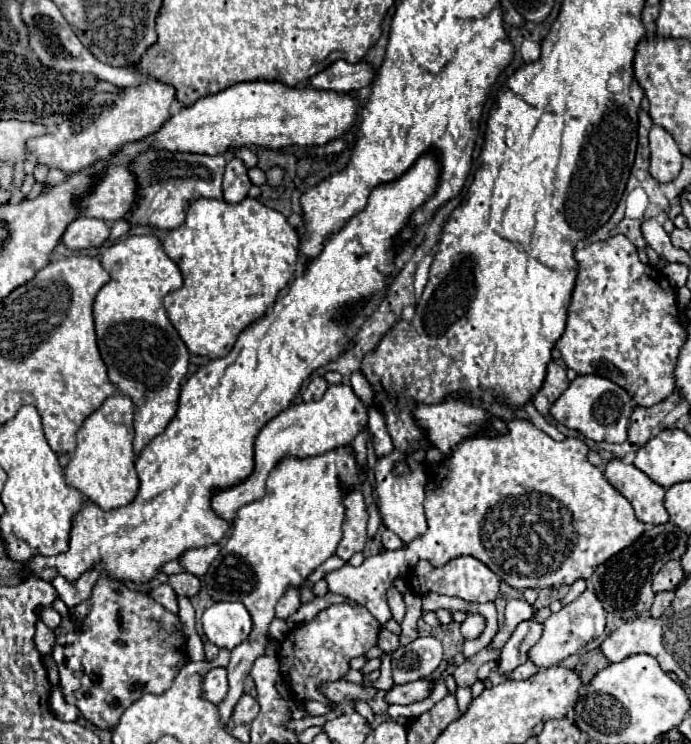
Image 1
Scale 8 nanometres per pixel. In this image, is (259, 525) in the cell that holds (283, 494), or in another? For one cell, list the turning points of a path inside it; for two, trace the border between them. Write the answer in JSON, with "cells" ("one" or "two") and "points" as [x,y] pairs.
{"cells":"one","points":[[270,511]]}

